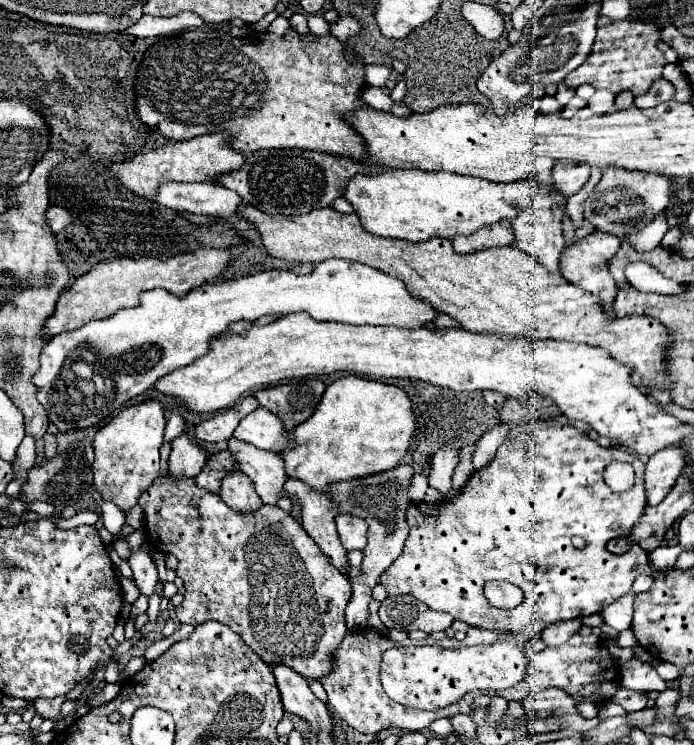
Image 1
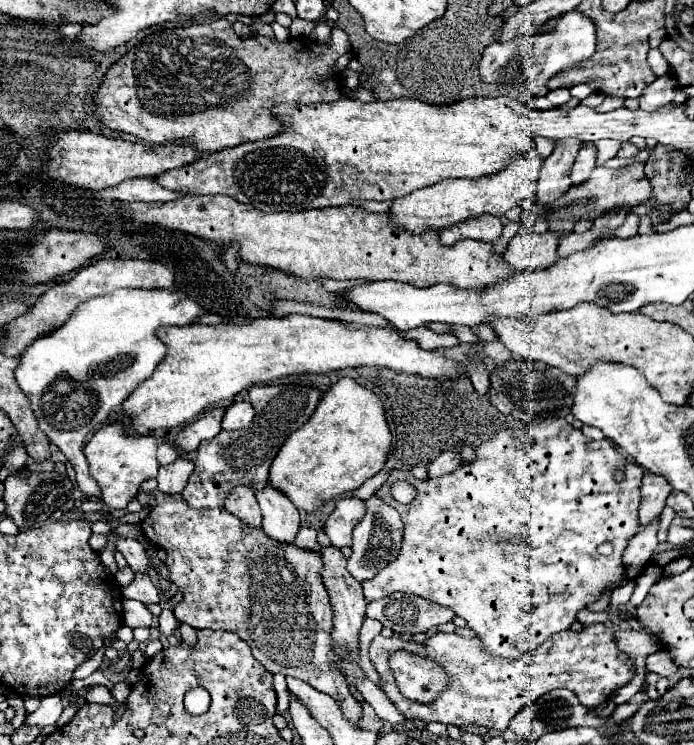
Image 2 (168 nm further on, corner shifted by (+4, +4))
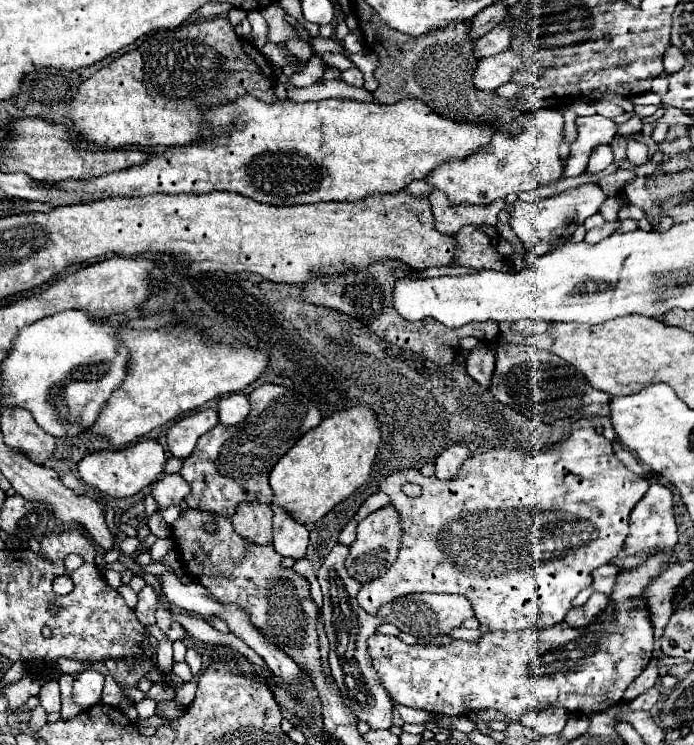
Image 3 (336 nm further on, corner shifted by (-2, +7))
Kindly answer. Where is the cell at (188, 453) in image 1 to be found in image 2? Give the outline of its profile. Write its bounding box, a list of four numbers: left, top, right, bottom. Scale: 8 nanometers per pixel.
[157,458,193,494]

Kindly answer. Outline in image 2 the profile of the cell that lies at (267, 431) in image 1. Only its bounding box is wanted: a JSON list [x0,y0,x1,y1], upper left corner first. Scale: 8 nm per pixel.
[221,400,253,430]

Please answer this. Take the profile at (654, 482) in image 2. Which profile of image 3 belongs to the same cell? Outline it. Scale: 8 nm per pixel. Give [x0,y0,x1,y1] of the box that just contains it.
[367,483,677,723]

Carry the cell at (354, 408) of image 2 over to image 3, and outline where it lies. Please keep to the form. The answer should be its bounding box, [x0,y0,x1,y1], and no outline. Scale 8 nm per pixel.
[269,405,379,525]

